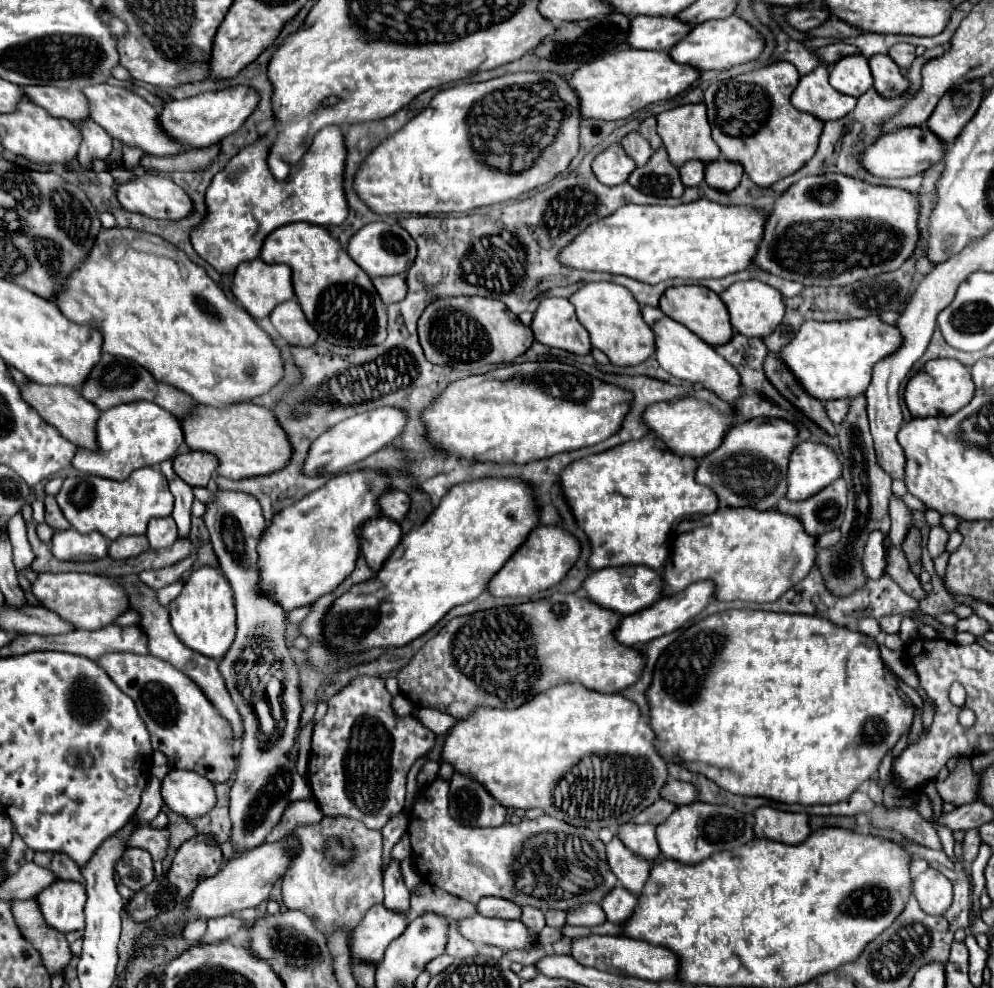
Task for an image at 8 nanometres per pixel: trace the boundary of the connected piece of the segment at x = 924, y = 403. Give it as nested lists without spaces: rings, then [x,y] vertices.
[[[938,358],[924,364],[922,370],[918,370],[906,384],[904,390],[904,402],[912,416],[950,416],[962,410],[970,398],[974,396],[974,382],[970,376],[970,370],[962,366],[958,360]]]

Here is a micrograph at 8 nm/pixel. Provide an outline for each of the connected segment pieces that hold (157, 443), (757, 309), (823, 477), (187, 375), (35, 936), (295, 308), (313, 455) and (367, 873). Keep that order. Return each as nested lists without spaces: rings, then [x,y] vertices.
[[[130,402],[126,406],[116,406],[114,410],[104,410],[98,424],[98,454],[78,448],[72,466],[84,474],[96,474],[104,478],[124,480],[130,472],[144,466],[158,466],[160,462],[174,458],[184,444],[182,422],[174,414],[154,406],[152,402]]]
[[[760,280],[738,281],[736,284],[732,284],[730,288],[726,288],[720,294],[720,298],[728,308],[730,318],[732,318],[732,326],[738,334],[764,338],[764,336],[772,334],[776,330],[776,326],[782,322],[782,316],[784,316],[782,296],[778,294],[778,290],[774,290],[772,286],[768,286]]]
[[[800,442],[790,456],[788,498],[806,500],[842,476],[838,452],[820,442]]]
[[[110,228],[110,230],[102,230],[98,234],[98,238],[96,238],[96,244],[94,244],[90,256],[82,262],[82,266],[74,274],[70,274],[68,284],[66,284],[66,290],[58,296],[56,304],[62,310],[62,314],[66,314],[66,318],[70,318],[72,322],[96,328],[104,336],[104,344],[102,344],[102,350],[104,352],[108,352],[112,356],[122,356],[122,358],[128,358],[128,360],[138,362],[140,366],[146,366],[146,370],[150,370],[150,374],[154,374],[154,378],[158,378],[158,382],[176,386],[178,390],[190,394],[196,402],[206,404],[206,406],[228,408],[228,406],[234,406],[238,402],[248,402],[248,400],[252,400],[256,396],[262,396],[262,394],[270,392],[282,380],[282,376],[284,376],[282,352],[272,342],[272,338],[266,334],[266,330],[260,328],[260,324],[250,314],[246,314],[234,300],[230,300],[218,288],[218,284],[206,274],[204,268],[200,268],[198,264],[194,264],[192,260],[188,260],[188,256],[182,250],[178,250],[174,244],[170,244],[164,238],[154,236],[154,234],[146,234],[146,232],[132,230],[132,228]]]
[[[16,900],[12,902],[12,912],[26,940],[40,952],[48,972],[64,972],[70,962],[70,946],[62,932],[44,922],[36,900]]]
[[[294,298],[280,302],[272,310],[270,322],[278,330],[278,334],[294,346],[312,346],[318,338],[318,332],[310,326],[300,304]]]
[[[378,406],[370,412],[356,414],[348,420],[336,424],[334,428],[330,428],[326,434],[322,434],[318,440],[312,442],[312,448],[310,448],[308,458],[306,458],[304,472],[306,474],[338,472],[344,466],[358,462],[358,460],[378,452],[380,448],[392,444],[404,432],[406,422],[408,422],[408,414],[406,414],[406,410],[398,410],[398,406]]]
[[[324,816],[316,824],[300,826],[294,830],[294,836],[302,842],[302,854],[294,858],[286,876],[282,878],[282,900],[290,910],[298,910],[314,920],[314,926],[330,938],[336,930],[348,934],[348,944],[352,932],[362,922],[366,912],[376,904],[376,884],[380,884],[380,902],[382,902],[382,832],[362,826],[362,822],[346,816]]]

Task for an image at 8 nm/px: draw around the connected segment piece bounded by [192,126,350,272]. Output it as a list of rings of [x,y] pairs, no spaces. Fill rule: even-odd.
[[[326,126],[326,128],[322,128],[322,130],[314,136],[314,142],[312,142],[310,150],[308,150],[308,152],[302,156],[302,160],[296,164],[296,170],[290,170],[290,176],[288,176],[286,180],[276,180],[276,178],[272,176],[272,172],[270,172],[270,168],[268,168],[268,152],[270,152],[270,142],[268,142],[268,138],[266,138],[266,136],[264,136],[264,138],[258,138],[258,142],[254,142],[254,146],[242,148],[242,150],[228,162],[228,166],[226,166],[224,170],[220,170],[220,172],[214,176],[212,184],[210,184],[208,190],[206,190],[208,216],[206,216],[206,220],[198,226],[198,230],[192,232],[192,246],[194,246],[194,250],[196,250],[208,264],[212,264],[218,272],[232,272],[240,262],[258,258],[264,238],[266,238],[272,230],[276,230],[276,228],[280,228],[280,226],[284,226],[284,224],[292,224],[292,222],[302,222],[302,220],[304,220],[304,222],[318,224],[318,226],[330,226],[330,224],[342,224],[342,222],[348,218],[350,208],[348,208],[348,200],[346,200],[346,192],[344,192],[344,182],[342,182],[342,166],[346,166],[346,146],[342,146],[342,128],[340,128],[340,126]]]

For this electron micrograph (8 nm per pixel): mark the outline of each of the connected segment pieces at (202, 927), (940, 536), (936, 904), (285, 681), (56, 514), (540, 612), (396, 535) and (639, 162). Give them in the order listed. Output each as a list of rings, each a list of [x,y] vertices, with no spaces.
[[[198,918],[188,924],[183,932],[183,937],[188,940],[197,940],[204,935],[207,929],[207,922]]]
[[[934,526],[930,530],[930,540],[928,540],[928,550],[930,550],[932,558],[936,558],[938,554],[942,554],[946,550],[946,542],[948,542],[948,532],[942,526]]]
[[[934,868],[918,874],[912,892],[926,914],[944,914],[950,908],[952,884],[944,874]]]
[[[212,490],[216,492],[216,502],[206,506],[208,512],[204,522],[220,570],[234,590],[238,612],[234,646],[230,646],[226,658],[218,662],[218,670],[244,722],[242,750],[230,788],[230,844],[236,854],[244,854],[264,844],[266,836],[280,822],[288,798],[290,802],[300,798],[308,800],[312,798],[312,792],[308,780],[296,772],[296,762],[286,758],[286,750],[296,742],[302,714],[302,690],[298,664],[290,656],[290,644],[286,640],[286,610],[282,610],[274,598],[268,598],[266,590],[260,586],[258,540],[266,532],[268,522],[262,516],[260,504],[250,498],[250,494]]]
[[[44,496],[44,506],[46,506],[46,524],[50,528],[54,528],[54,530],[68,530],[70,528],[62,510],[58,508],[54,496]]]
[[[554,592],[552,596],[540,598],[536,602],[460,616],[450,620],[434,638],[430,638],[398,672],[398,686],[410,702],[422,708],[436,708],[458,720],[468,718],[480,706],[518,708],[534,698],[534,694],[568,682],[578,682],[590,690],[606,694],[622,692],[626,686],[638,682],[638,674],[642,674],[646,658],[642,658],[636,648],[626,650],[626,646],[618,646],[618,642],[614,642],[614,626],[618,626],[620,620],[622,618],[618,618],[618,614],[610,614],[610,610],[598,610],[594,602],[586,602],[582,592]]]
[[[374,518],[366,522],[360,530],[360,548],[366,564],[374,574],[384,566],[386,558],[392,550],[402,542],[402,528],[398,522],[390,522],[390,518]]]
[[[630,132],[622,138],[622,146],[626,150],[628,156],[634,158],[636,166],[644,166],[648,162],[648,158],[652,156],[652,148],[650,144],[638,134],[638,132]]]

